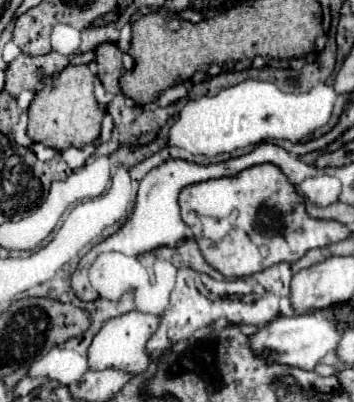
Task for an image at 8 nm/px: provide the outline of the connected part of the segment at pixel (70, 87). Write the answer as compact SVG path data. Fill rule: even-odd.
M67 66L53 86L43 86L29 106L27 136L53 150L67 150L71 146L85 148L95 142L101 132L103 112L93 96L93 74L83 66Z

